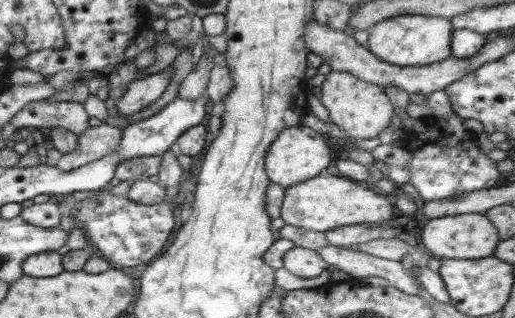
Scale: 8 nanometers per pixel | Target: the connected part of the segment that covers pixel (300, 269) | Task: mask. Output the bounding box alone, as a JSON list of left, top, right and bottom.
[282,246,327,278]

